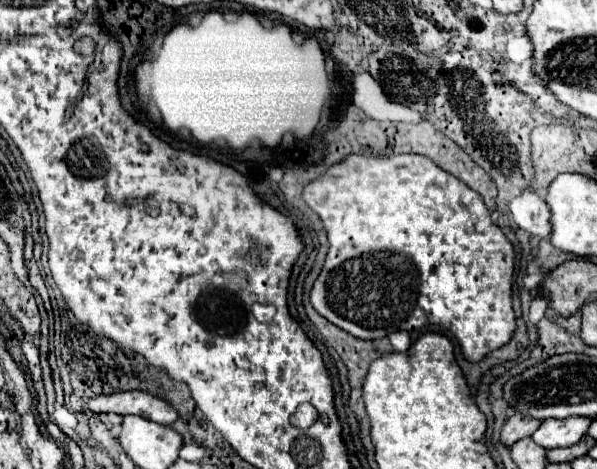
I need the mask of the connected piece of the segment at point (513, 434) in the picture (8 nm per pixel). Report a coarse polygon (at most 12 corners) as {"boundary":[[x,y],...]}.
{"boundary":[[510,416],[502,430],[500,442],[512,446],[538,430],[540,422]]}

